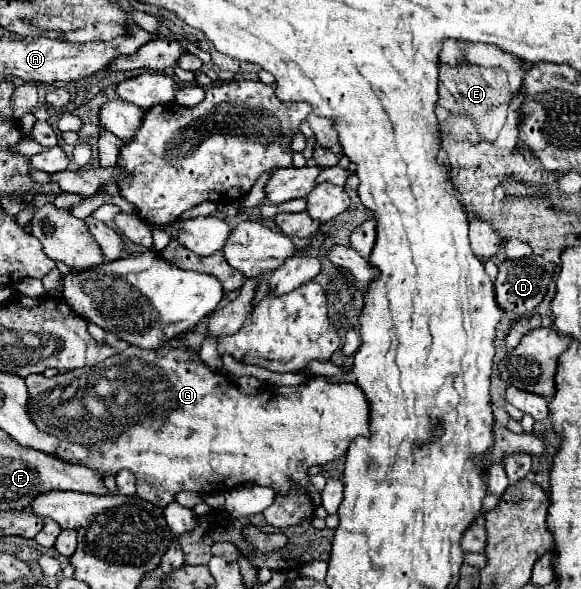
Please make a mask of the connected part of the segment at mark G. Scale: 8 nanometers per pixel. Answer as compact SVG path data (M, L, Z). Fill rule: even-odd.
M163 345L161 349L139 349L139 347L127 347L123 353L105 359L101 365L93 367L93 369L77 369L77 371L69 371L65 375L55 375L51 379L47 379L45 375L29 375L27 379L27 389L29 389L29 415L31 421L37 425L37 429L41 429L43 433L55 435L59 439L59 447L57 447L57 457L63 461L77 461L79 465L85 465L97 473L101 473L103 477L107 473L119 473L121 469L129 469L131 473L135 473L136 494L151 501L157 507L165 507L167 503L173 501L175 493L179 491L195 491L195 493L221 493L225 489L243 485L243 483L255 483L255 485L263 485L263 487L271 487L275 493L287 493L289 489L293 489L293 485L301 485L307 491L307 497L311 497L311 501L316 505L321 504L321 495L313 483L309 481L309 467L313 465L325 465L329 461L341 459L347 453L347 447L351 445L351 441L359 435L369 437L369 403L365 401L365 393L361 393L361 389L357 389L357 385L353 383L331 383L325 381L323 377L313 377L307 383L301 383L297 387L261 387L259 393L255 395L247 395L241 393L237 389L237 385L223 373L223 371L213 371L211 367L207 367L201 357L197 353L189 353L183 347L169 347Z

